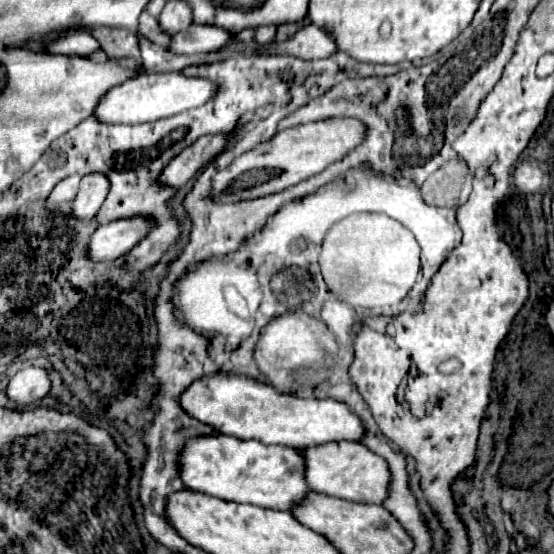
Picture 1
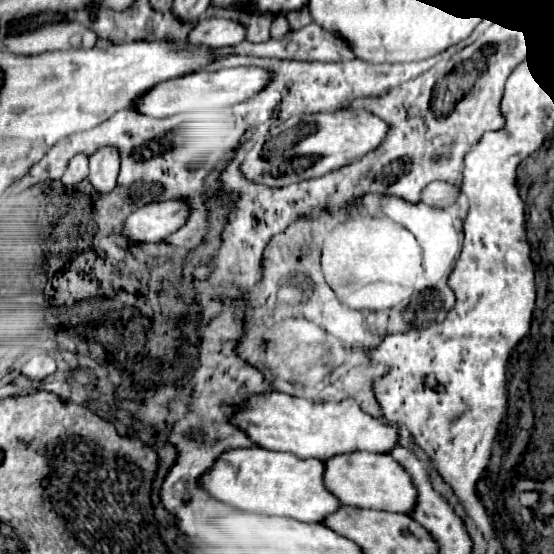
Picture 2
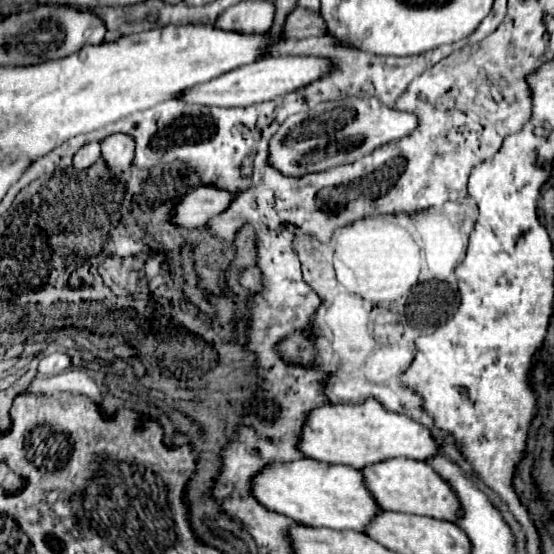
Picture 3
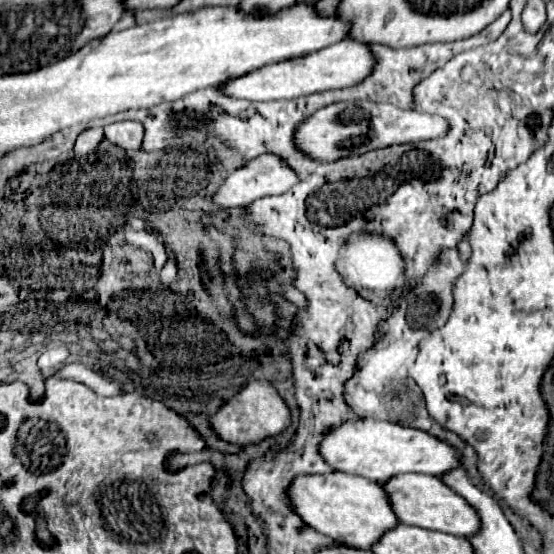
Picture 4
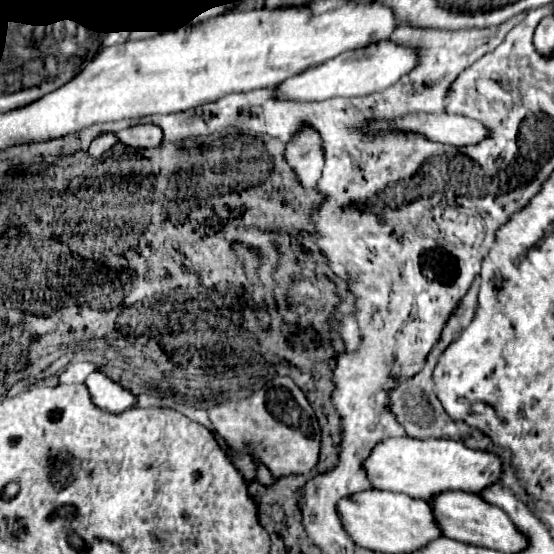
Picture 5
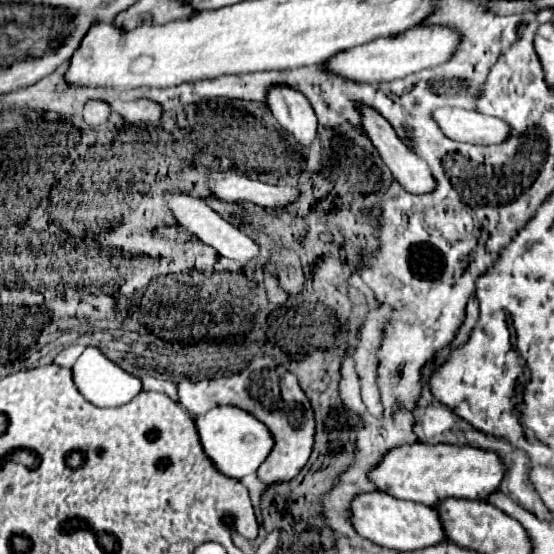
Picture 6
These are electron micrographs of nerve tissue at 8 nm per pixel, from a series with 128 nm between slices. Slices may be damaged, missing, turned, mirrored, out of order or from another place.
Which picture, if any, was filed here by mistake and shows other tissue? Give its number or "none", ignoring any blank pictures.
none

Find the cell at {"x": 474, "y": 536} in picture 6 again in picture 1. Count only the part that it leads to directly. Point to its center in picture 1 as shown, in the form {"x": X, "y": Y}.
{"x": 347, "y": 471}

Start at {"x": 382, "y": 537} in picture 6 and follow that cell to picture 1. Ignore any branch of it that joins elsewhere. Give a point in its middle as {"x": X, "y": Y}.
{"x": 247, "y": 473}

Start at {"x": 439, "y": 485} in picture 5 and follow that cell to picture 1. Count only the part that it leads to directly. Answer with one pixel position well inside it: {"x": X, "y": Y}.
{"x": 235, "y": 405}

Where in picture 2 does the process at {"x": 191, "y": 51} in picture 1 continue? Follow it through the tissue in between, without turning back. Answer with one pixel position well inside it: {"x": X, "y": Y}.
{"x": 212, "y": 32}

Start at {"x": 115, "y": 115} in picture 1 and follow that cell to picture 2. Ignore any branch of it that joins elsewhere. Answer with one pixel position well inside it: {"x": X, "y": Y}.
{"x": 222, "y": 89}

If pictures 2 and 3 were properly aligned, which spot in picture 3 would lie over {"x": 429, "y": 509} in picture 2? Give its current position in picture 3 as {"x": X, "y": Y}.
{"x": 440, "y": 505}

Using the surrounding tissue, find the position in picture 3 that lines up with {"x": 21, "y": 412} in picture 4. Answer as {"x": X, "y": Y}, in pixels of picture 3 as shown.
{"x": 30, "y": 416}

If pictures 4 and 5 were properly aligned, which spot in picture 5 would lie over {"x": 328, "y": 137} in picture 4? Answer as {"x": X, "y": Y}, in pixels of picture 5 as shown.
{"x": 336, "y": 145}

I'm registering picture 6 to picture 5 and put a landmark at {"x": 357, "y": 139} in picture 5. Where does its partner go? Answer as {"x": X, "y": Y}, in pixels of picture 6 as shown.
{"x": 349, "y": 131}

